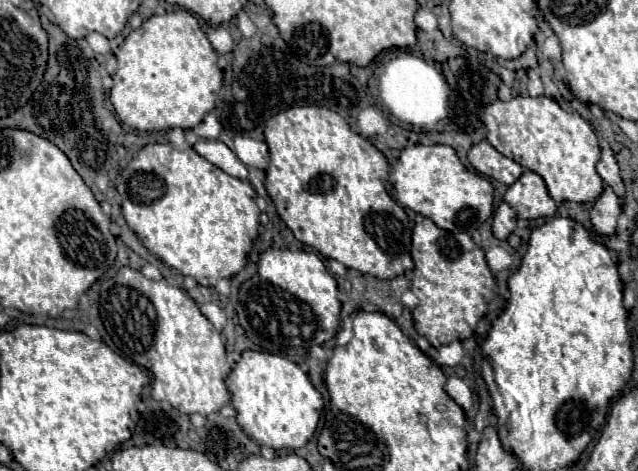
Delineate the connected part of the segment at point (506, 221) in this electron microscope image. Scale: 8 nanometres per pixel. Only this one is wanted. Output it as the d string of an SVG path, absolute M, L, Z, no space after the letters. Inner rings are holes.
M503 201L493 215L493 235L497 239L507 239L515 231L515 225L517 225L517 213L511 205Z

